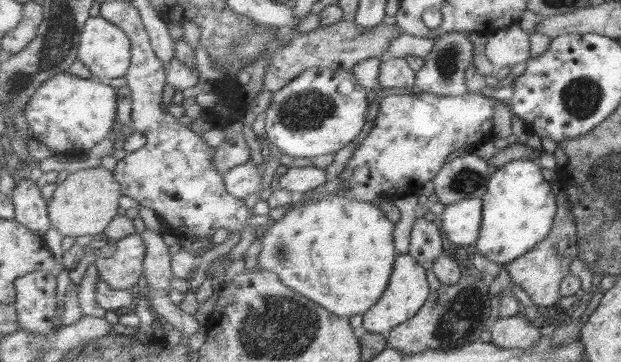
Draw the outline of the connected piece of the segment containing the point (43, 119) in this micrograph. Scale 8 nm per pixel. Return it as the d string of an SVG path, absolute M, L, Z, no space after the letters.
M70 72L51 77L25 108L25 117L33 130L33 137L56 155L66 151L92 151L116 127L119 103L117 90L110 84L78 77Z

